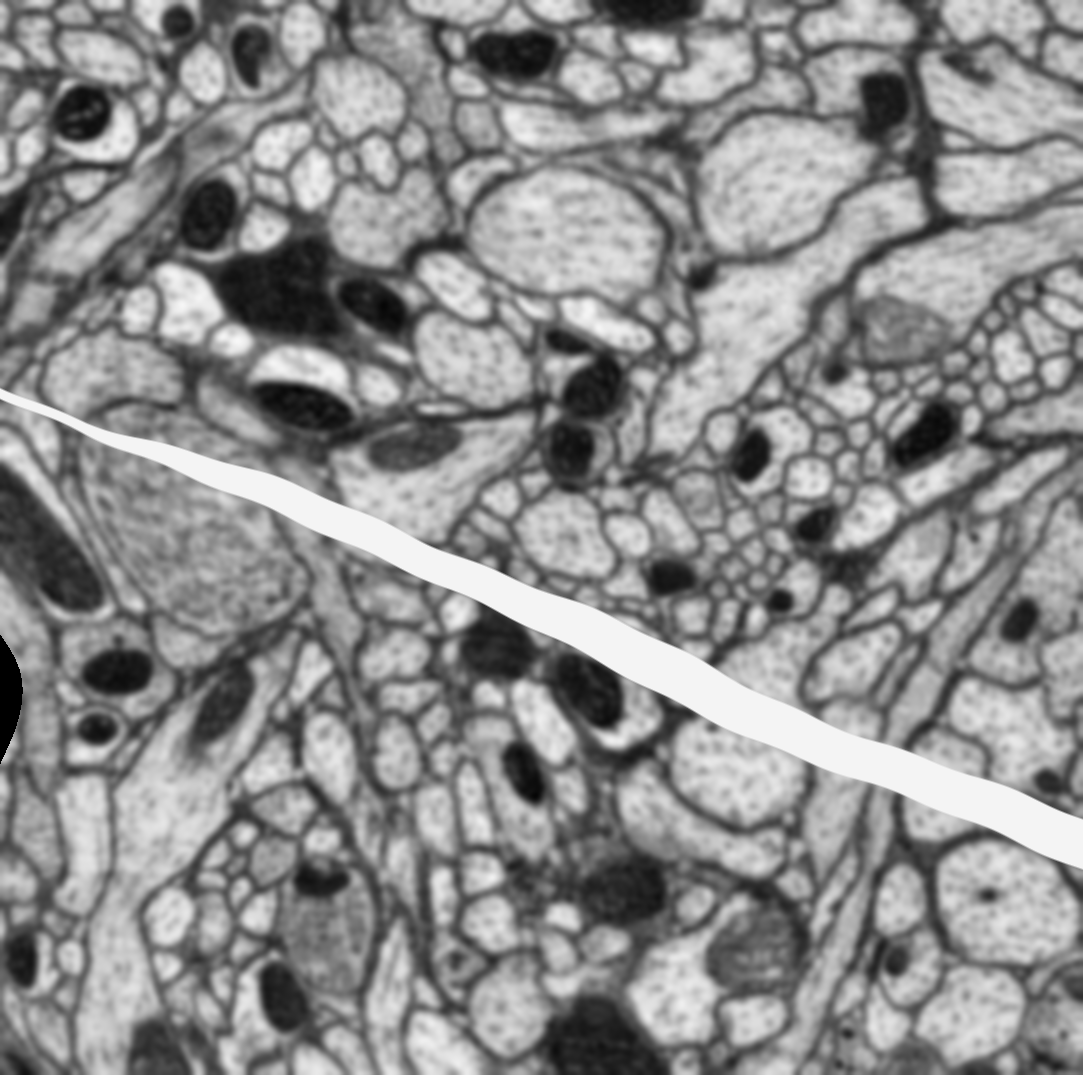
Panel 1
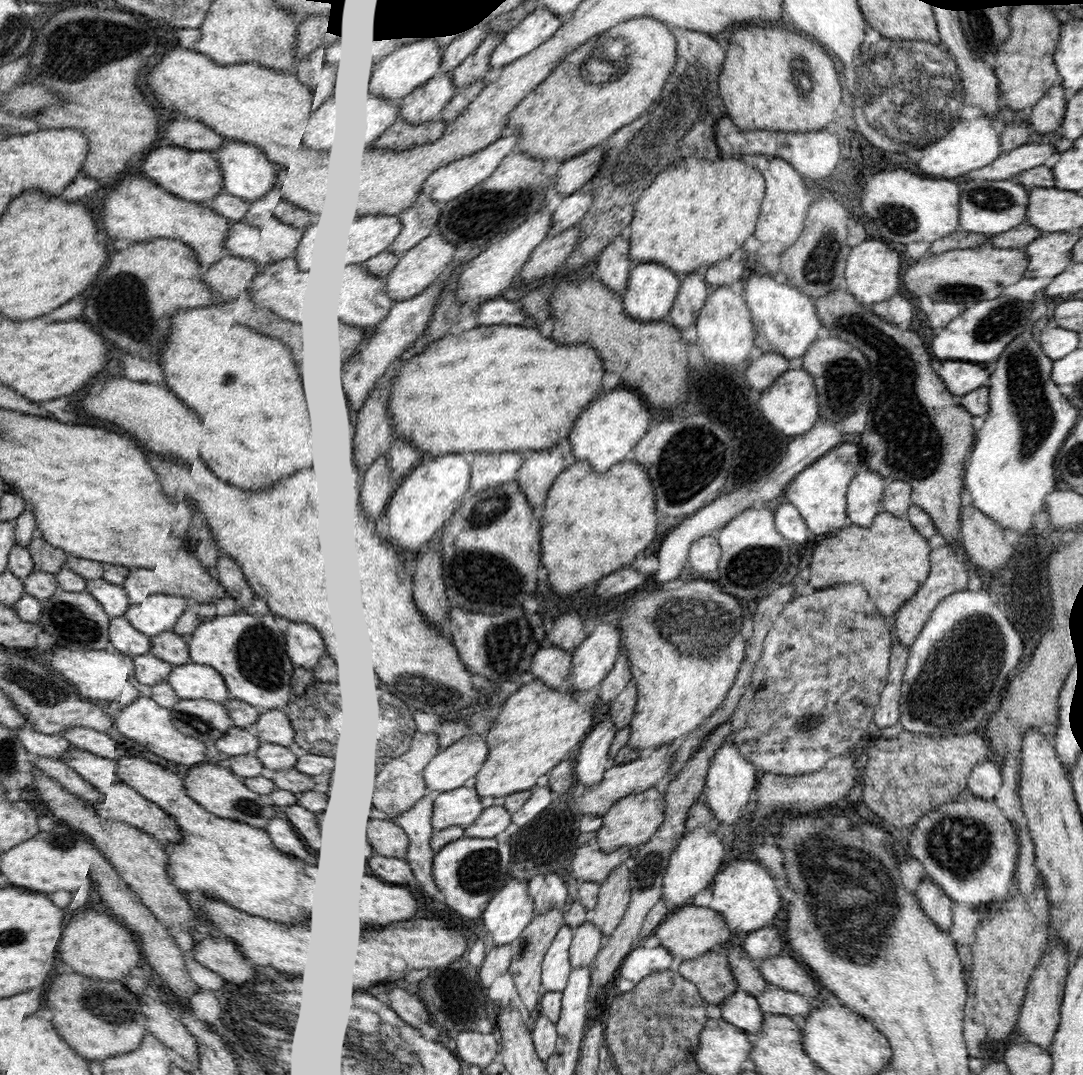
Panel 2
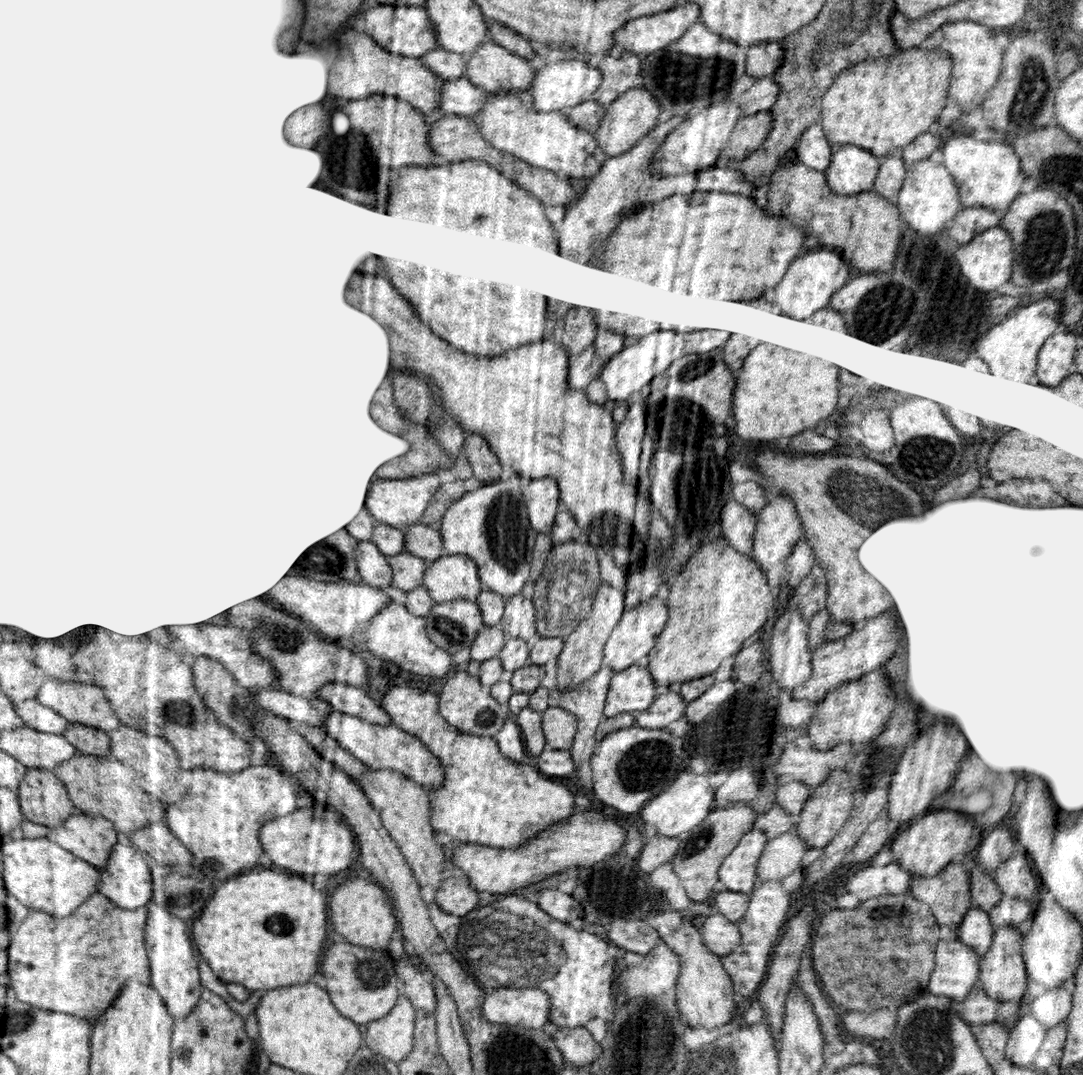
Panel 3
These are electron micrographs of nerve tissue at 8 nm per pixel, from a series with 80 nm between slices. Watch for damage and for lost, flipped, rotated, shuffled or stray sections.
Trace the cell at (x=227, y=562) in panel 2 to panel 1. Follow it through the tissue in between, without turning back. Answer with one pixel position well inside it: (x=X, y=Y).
(x=771, y=389)

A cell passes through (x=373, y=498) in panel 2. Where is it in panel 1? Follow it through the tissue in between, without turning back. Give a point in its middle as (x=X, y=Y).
(x=679, y=338)

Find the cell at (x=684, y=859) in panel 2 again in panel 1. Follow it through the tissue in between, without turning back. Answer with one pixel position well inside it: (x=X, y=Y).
(x=332, y=758)

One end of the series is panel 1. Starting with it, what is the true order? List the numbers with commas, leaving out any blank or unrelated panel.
1, 3, 2

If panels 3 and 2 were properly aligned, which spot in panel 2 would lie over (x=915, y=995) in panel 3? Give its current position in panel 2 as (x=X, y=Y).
(x=688, y=1068)

